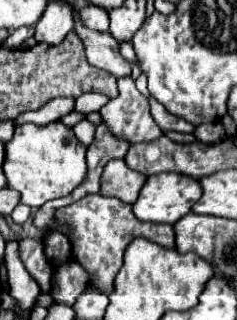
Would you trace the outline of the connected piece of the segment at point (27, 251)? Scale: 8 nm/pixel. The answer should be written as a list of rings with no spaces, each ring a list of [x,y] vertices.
[[[21,239],[19,241],[19,257],[25,265],[25,269],[37,279],[37,283],[41,285],[41,291],[49,291],[51,285],[51,273],[53,273],[53,265],[45,259],[43,253],[43,241],[37,239]]]

